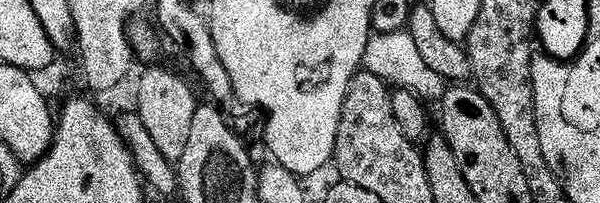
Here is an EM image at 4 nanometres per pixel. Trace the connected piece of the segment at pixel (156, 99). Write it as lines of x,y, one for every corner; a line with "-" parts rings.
149,66
139,76
139,104
137,115
143,118
143,126
155,141
155,147
167,158
167,162
177,165
183,158
183,150
187,150
187,137
191,134
191,122
195,118
195,110
199,107
199,99
193,88
181,76
176,76
169,68

